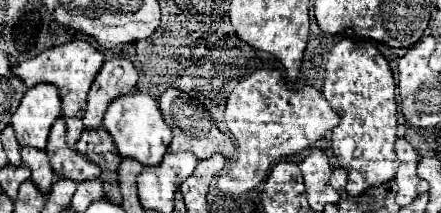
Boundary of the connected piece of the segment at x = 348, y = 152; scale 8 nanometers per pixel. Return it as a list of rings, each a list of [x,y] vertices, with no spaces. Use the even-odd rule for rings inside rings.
[[[344,37],[332,47],[326,61],[322,95],[340,115],[340,125],[332,131],[330,141],[334,157],[340,161],[340,167],[348,171],[346,191],[350,197],[358,197],[370,187],[380,187],[396,175],[394,141],[398,111],[394,89],[390,65],[370,41]]]

